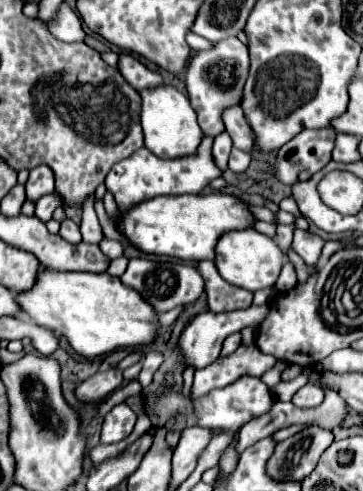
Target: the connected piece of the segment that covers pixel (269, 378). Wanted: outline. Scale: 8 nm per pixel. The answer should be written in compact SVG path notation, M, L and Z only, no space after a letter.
M277 360L275 366L268 370L261 380L269 387L272 388L280 382L281 372L286 368L287 363L284 361Z

